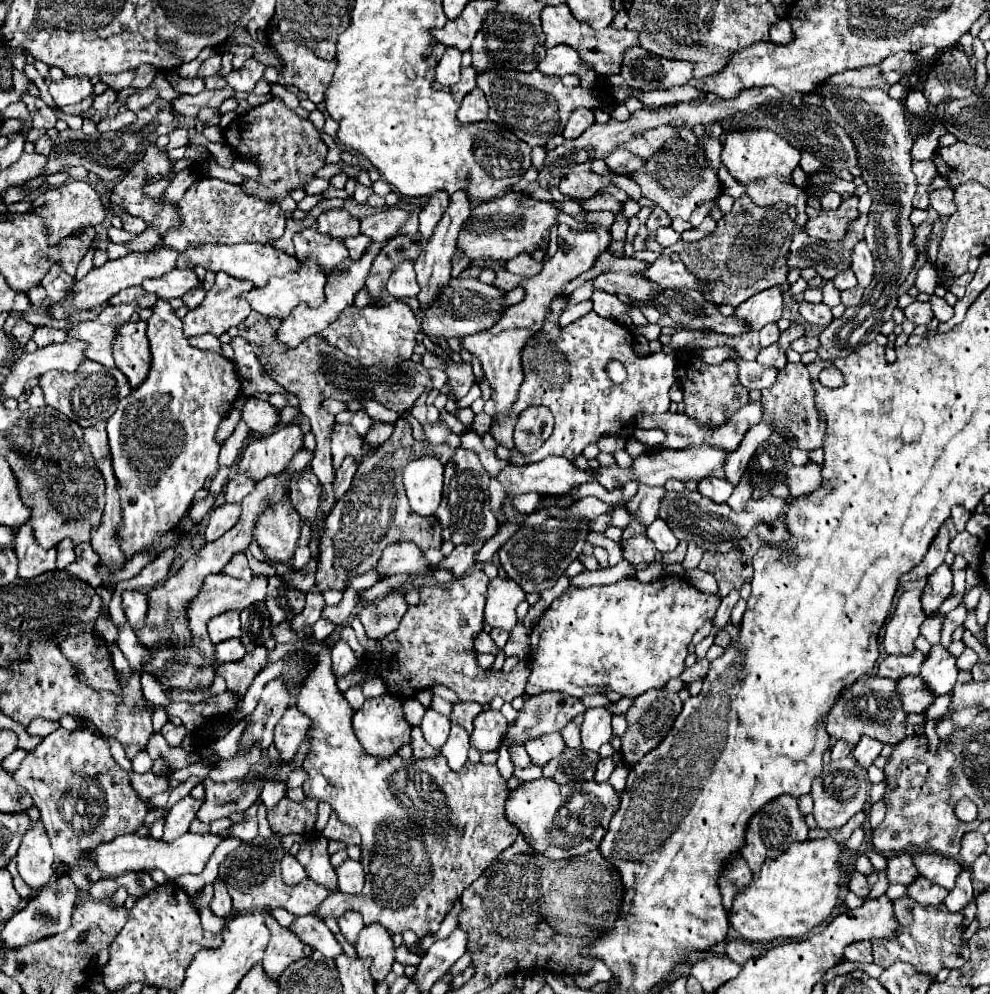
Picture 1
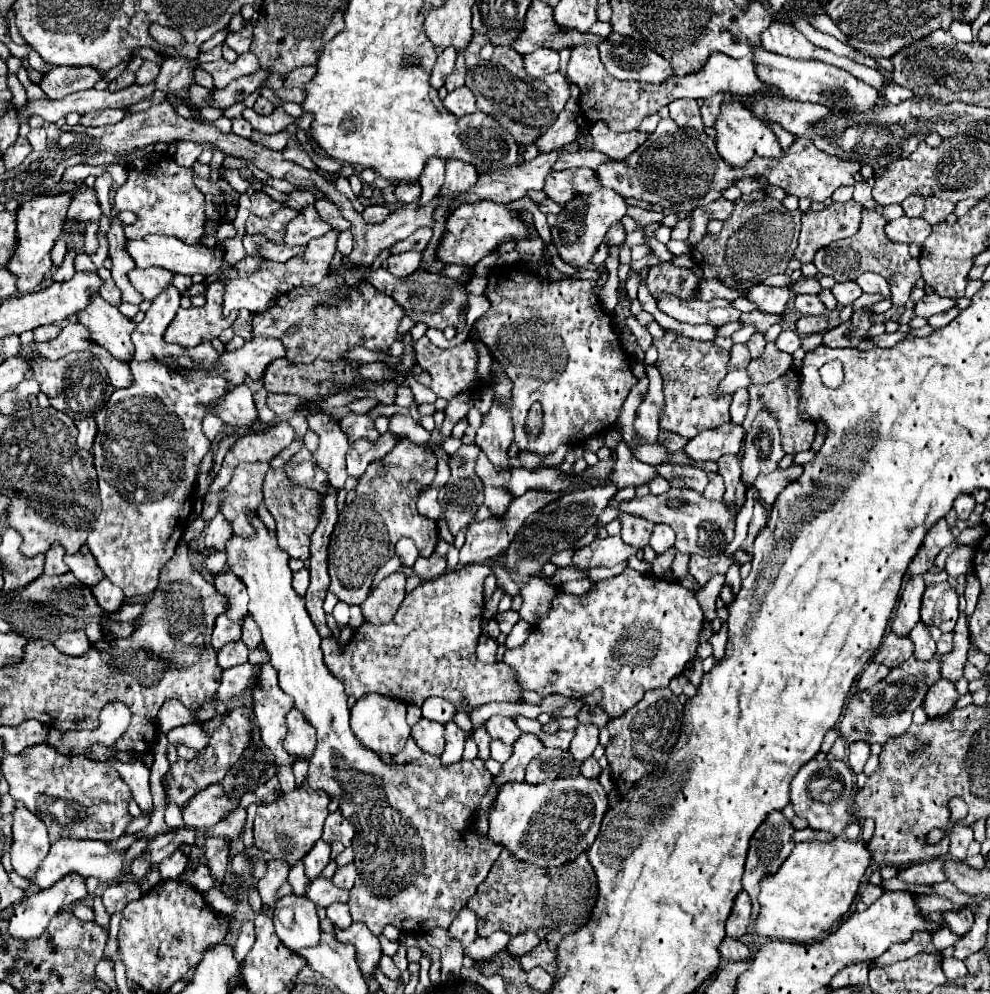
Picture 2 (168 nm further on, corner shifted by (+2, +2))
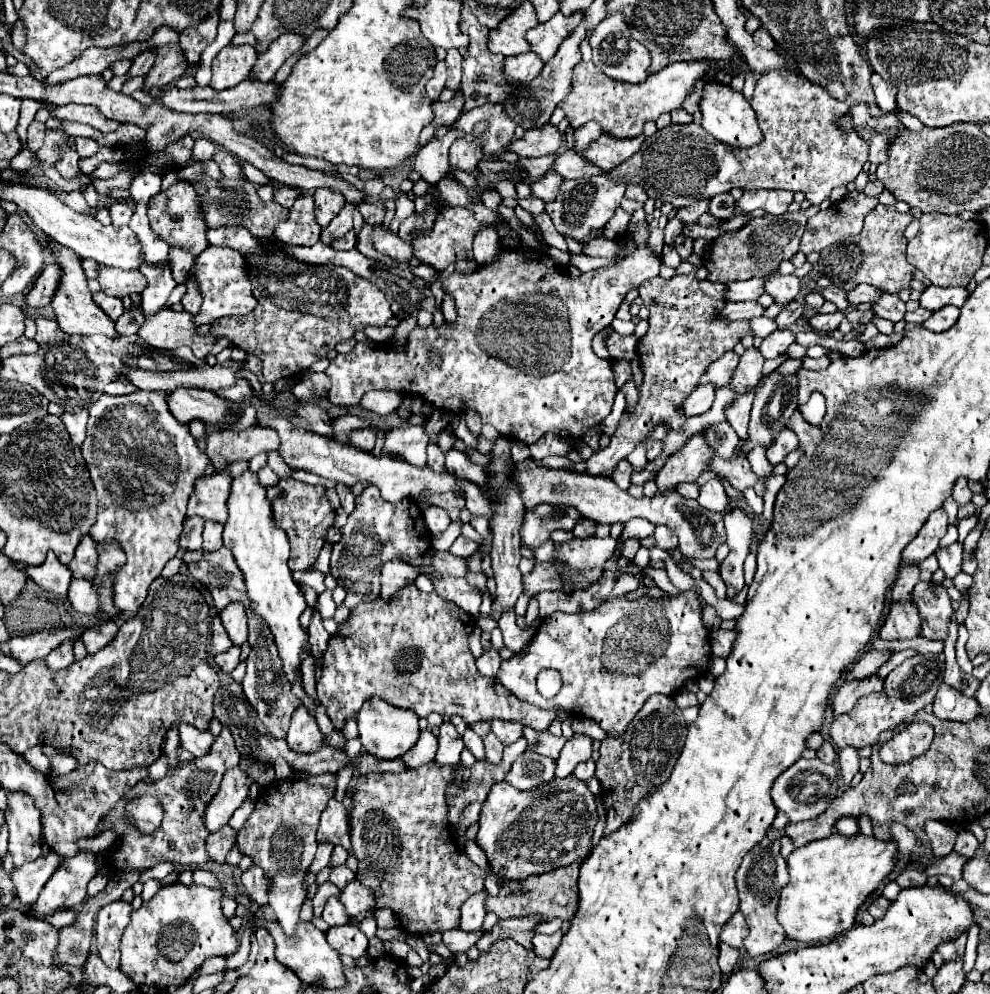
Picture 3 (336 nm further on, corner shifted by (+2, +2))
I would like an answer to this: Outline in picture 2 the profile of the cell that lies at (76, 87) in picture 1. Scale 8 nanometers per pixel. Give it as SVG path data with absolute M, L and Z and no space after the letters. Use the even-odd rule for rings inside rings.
M53 67L51 73L43 77L41 89L49 99L63 99L73 91L91 89L103 77L105 73L95 67Z

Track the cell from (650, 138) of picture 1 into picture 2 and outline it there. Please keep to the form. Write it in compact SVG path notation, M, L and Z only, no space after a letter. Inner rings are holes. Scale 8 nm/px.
M595 123L591 127L591 141L593 149L607 155L611 161L621 161L631 155L649 135L643 131L629 131L629 133L613 133L607 129L605 123Z

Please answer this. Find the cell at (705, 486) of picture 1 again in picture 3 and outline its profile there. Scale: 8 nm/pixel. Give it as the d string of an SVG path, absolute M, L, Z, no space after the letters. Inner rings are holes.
M711 479L709 483L705 483L701 487L697 501L701 507L705 507L709 511L719 511L719 513L727 511L727 507L729 507L729 497L727 497L723 485L719 483L719 479Z

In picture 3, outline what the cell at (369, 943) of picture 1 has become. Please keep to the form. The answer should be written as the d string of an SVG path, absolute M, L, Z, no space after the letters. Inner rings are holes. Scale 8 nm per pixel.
M351 923L341 925L341 927L331 927L325 935L327 935L327 941L331 943L331 947L341 951L341 955L359 959L367 953L369 939L365 937L365 933L359 927L351 925Z

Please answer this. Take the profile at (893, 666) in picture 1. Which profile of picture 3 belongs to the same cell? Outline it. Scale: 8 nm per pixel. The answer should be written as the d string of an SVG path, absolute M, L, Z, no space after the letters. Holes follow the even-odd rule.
M877 675L845 681L837 689L837 693L833 695L833 711L835 711L835 715L847 713L861 697L865 697L869 693L877 693L881 689L883 689L883 679L879 679Z

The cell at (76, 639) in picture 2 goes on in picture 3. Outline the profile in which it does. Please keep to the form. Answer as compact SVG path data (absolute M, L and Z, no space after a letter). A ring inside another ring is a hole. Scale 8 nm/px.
M71 639L61 643L59 647L55 647L49 655L47 655L47 665L49 669L63 669L63 667L69 667L71 663L75 661L75 655L73 655L73 643Z

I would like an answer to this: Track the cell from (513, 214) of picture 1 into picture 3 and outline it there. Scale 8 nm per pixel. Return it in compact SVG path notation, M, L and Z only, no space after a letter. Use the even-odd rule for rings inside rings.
M443 207L443 215L439 215L439 219L435 221L433 231L427 235L419 235L419 239L415 239L415 243L413 243L415 257L421 259L423 263L435 267L437 271L447 269L455 261L473 259L471 247L473 247L473 239L481 227L487 227L487 225L477 221L473 211L469 211L465 207Z

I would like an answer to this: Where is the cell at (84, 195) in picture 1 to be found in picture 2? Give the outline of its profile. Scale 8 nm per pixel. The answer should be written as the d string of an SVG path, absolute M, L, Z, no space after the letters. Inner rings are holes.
M45 195L33 201L19 205L17 209L17 247L15 255L7 261L7 269L17 275L17 291L33 293L41 287L41 281L51 271L51 247L55 245L61 225L65 219L65 211L71 203L71 195Z

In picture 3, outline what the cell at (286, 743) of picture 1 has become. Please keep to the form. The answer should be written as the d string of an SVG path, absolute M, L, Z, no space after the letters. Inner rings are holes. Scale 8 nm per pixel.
M303 705L297 707L291 717L287 745L295 753L315 753L323 745L323 733L319 731L315 719L311 719L309 711Z

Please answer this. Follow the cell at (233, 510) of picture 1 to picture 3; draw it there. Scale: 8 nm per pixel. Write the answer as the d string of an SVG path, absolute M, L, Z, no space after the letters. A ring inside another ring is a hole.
M205 521L205 529L203 529L203 549L205 551L217 551L223 547L221 543L221 533L223 533L223 525L217 521Z

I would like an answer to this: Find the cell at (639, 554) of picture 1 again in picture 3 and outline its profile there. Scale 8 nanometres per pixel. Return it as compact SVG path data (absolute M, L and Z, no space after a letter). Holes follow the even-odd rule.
M545 561L533 567L533 573L523 575L523 587L529 597L541 593L541 591L553 591L563 589L563 579L569 579L569 575L575 575L573 569L563 561Z

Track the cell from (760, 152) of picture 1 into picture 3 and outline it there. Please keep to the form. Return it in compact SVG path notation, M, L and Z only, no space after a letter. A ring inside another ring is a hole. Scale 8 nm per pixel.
M707 81L703 87L703 97L699 103L701 115L703 115L703 123L701 127L713 135L717 141L735 147L735 149L747 149L747 147L755 147L763 141L763 133L759 129L757 123L757 115L753 111L753 107L745 101L743 93L731 89L729 85L719 85L719 83L711 83Z

